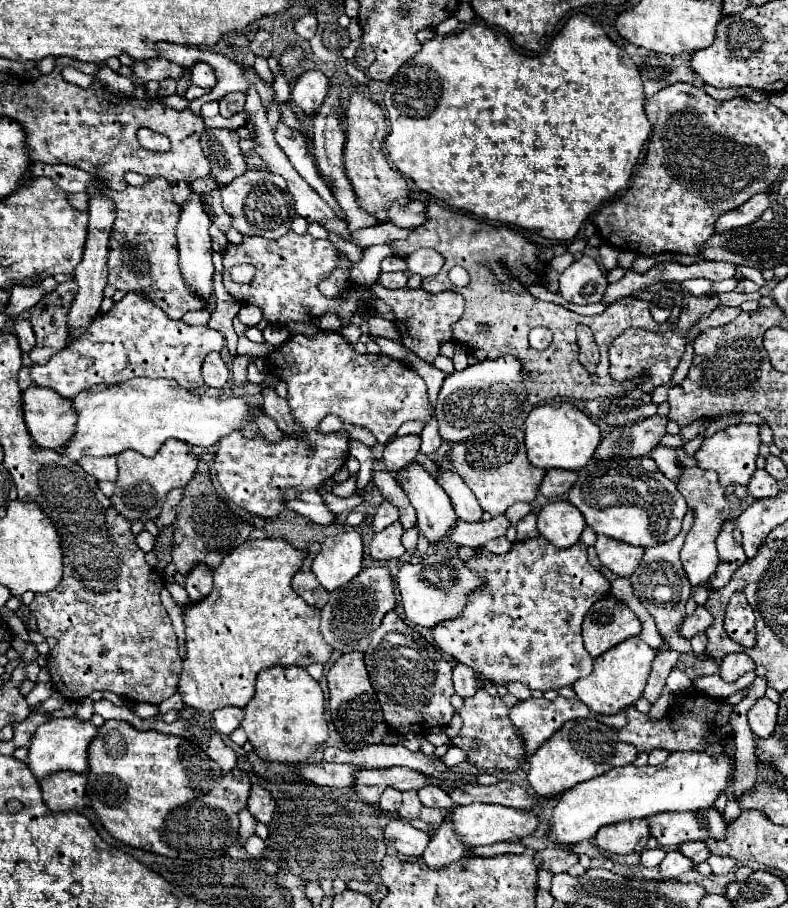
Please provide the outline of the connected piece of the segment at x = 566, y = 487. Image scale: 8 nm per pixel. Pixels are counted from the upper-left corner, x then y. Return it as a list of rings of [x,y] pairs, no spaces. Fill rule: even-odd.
[[[551,468],[551,470],[547,470],[547,474],[545,474],[543,482],[541,482],[539,492],[541,492],[545,498],[559,498],[559,496],[563,496],[565,492],[569,492],[575,482],[577,482],[577,472]]]

